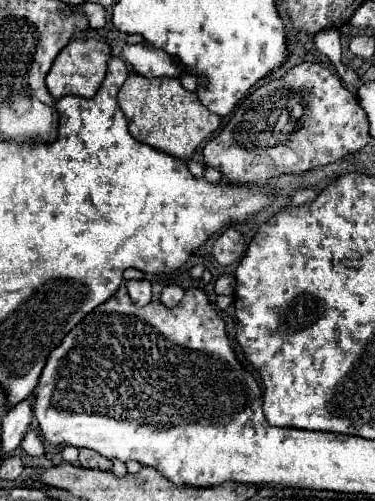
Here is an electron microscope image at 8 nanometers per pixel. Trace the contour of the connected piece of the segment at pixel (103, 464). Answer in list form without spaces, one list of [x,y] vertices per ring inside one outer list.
[[[80,448],[80,466],[96,468],[96,470],[112,470],[112,460],[104,458],[102,454],[98,454],[94,450]]]

